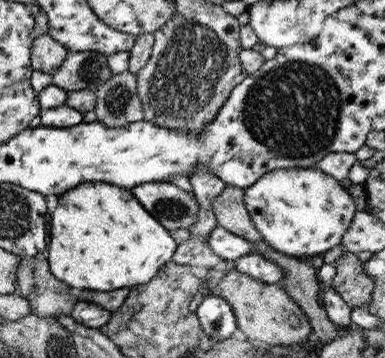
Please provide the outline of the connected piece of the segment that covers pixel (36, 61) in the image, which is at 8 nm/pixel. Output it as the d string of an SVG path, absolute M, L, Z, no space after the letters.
M43 34L31 42L31 69L52 75L52 72L57 70L63 59L67 57L67 52L69 51L61 44L52 40L47 34Z

